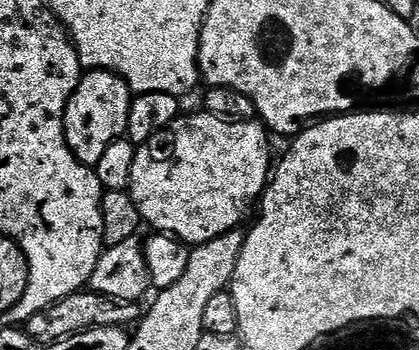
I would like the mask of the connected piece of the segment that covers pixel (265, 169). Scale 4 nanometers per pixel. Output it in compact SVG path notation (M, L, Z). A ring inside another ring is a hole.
M199 110L193 116L181 114L176 117L174 122L170 122L170 126L166 126L162 130L158 130L158 134L154 134L144 144L139 145L136 150L136 157L134 158L134 170L132 171L132 182L130 191L134 202L140 211L141 221L145 225L148 224L160 234L167 234L170 236L177 236L189 246L197 244L205 244L214 238L218 238L222 234L239 229L240 223L244 220L244 215L248 212L248 207L255 205L257 200L263 195L265 188L268 186L270 173L274 168L274 156L272 160L272 144L270 133L263 123L256 120L225 120L223 116L211 116L207 110Z

